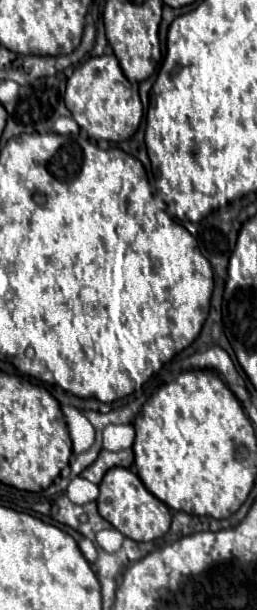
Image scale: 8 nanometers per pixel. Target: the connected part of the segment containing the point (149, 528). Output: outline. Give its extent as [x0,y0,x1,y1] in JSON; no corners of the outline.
[99,467,171,541]

